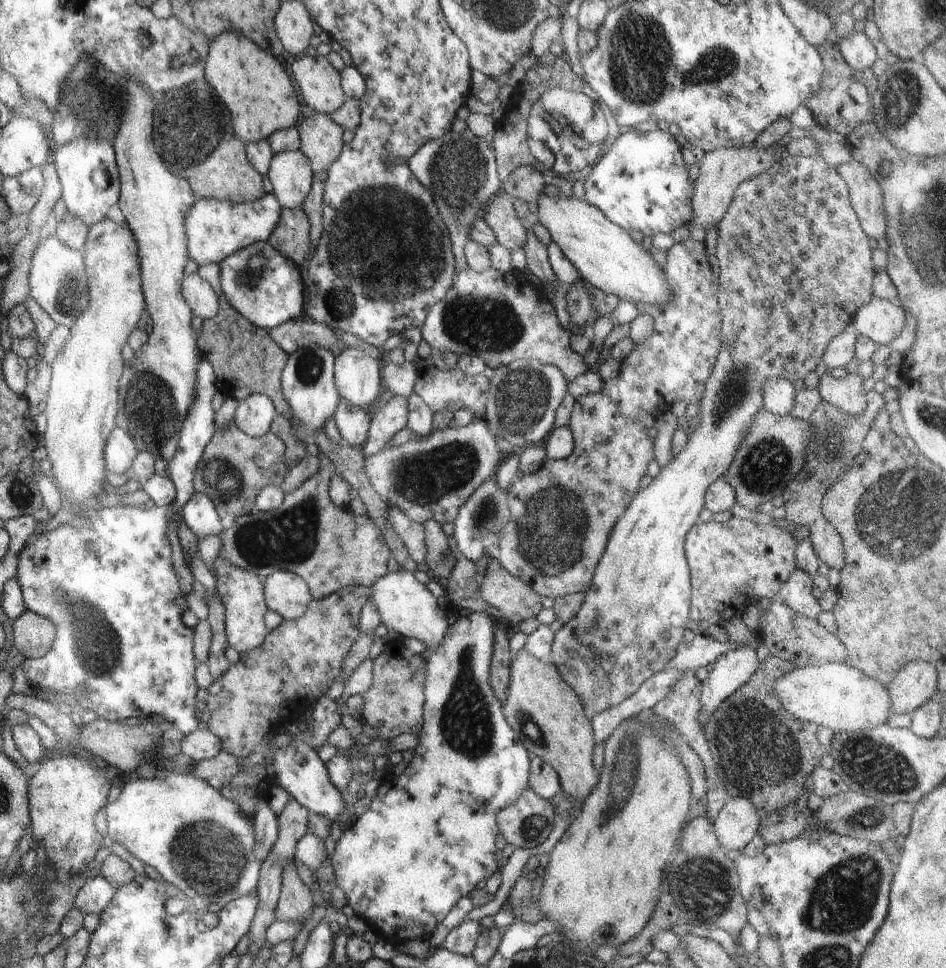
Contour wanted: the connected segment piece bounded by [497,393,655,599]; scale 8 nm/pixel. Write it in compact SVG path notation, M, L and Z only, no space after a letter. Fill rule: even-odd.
M604 393L587 394L580 396L575 400L575 404L570 416L570 424L568 426L574 436L574 450L570 453L568 458L552 460L546 458L542 468L538 472L532 474L519 474L519 476L507 488L508 490L508 505L509 505L509 519L504 527L502 538L498 543L498 562L514 577L527 584L534 592L537 592L541 597L550 596L557 599L561 596L568 596L576 593L588 592L590 584L592 584L592 576L594 570L598 566L598 562L606 552L606 544L608 538L614 530L614 526L618 522L618 518L626 512L628 504L632 502L639 489L638 484L643 474L646 474L649 463L655 459L654 457L654 439L648 435L648 428L640 420L630 420L624 418L618 408L610 402L610 398Z

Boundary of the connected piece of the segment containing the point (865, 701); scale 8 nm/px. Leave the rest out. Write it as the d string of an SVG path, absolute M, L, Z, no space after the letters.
M830 662L818 664L818 668L803 667L796 667L771 685L782 707L797 719L839 733L872 730L880 724L888 725L890 715L896 714L888 687L862 674L857 668L850 668L846 664L830 664Z

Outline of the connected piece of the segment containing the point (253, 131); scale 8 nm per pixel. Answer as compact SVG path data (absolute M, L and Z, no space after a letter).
M224 31L222 36L212 38L206 60L206 80L232 112L234 134L242 142L268 140L273 132L294 127L298 120L300 104L288 74L274 56L236 32Z

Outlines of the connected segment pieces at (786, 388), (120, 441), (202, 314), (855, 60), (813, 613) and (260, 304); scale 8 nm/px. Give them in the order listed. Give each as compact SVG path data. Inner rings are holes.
M788 379L768 380L763 386L763 408L775 415L790 415L796 393Z
M120 426L109 435L106 447L106 464L112 474L130 474L137 455L137 446L132 436Z
M198 273L186 274L183 275L181 285L182 296L190 306L193 316L210 320L218 314L219 296L216 295L208 280L201 278Z
M850 32L846 38L837 40L837 43L842 58L851 69L858 72L871 68L878 58L872 39L864 32Z
M797 569L782 585L778 599L790 606L794 612L817 619L821 609L818 600L812 594L812 580L809 573Z
M268 241L254 242L227 256L219 265L223 295L254 326L269 331L283 322L305 317L299 266L274 250Z

